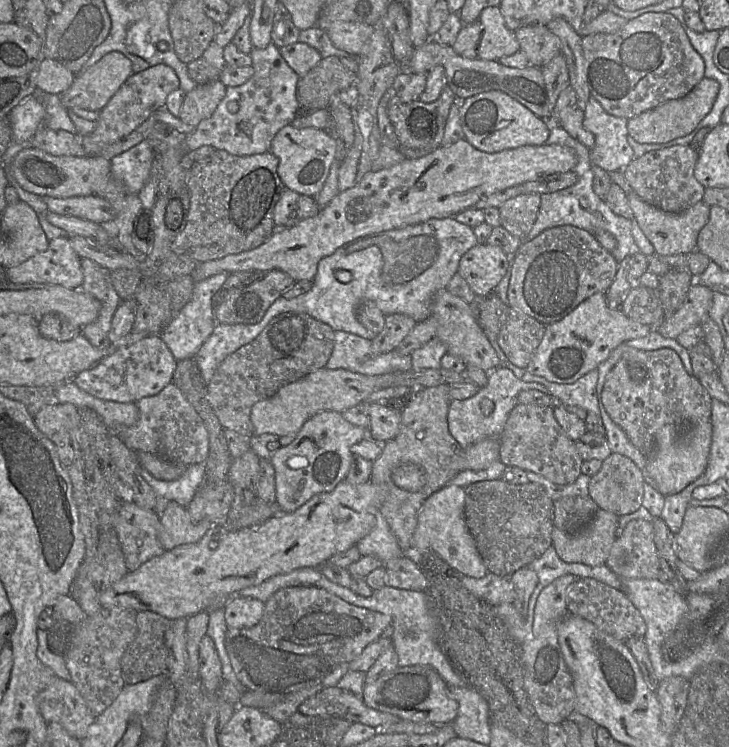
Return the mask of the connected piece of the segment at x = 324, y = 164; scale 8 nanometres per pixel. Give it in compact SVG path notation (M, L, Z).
M291 124L281 128L272 140L270 152L279 159L278 175L287 189L300 195L316 197L322 190L331 165L337 158L337 139L328 131L317 128L296 128Z

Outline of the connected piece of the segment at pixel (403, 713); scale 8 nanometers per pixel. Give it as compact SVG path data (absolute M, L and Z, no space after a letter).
M421 665L398 666L374 682L365 683L362 700L370 708L417 723L449 724L458 713L458 703L449 693L445 681L435 670Z

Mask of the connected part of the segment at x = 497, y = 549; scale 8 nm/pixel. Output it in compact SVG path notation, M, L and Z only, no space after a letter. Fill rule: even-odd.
M497 479L475 482L464 490L465 522L488 573L510 577L552 545L553 501L541 485L531 481L514 485Z

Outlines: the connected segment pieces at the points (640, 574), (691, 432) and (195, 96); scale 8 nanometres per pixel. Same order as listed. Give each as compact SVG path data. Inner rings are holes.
M631 520L616 538L606 561L621 579L656 579L660 563L653 521Z
M698 421L679 428L675 425L664 426L656 436L656 446L647 455L646 471L655 483L655 489L663 496L682 491L697 480L705 471L708 463L712 440L710 421Z
M219 79L196 86L186 93L179 118L195 129L202 120L212 116L224 99L226 89L227 87Z

